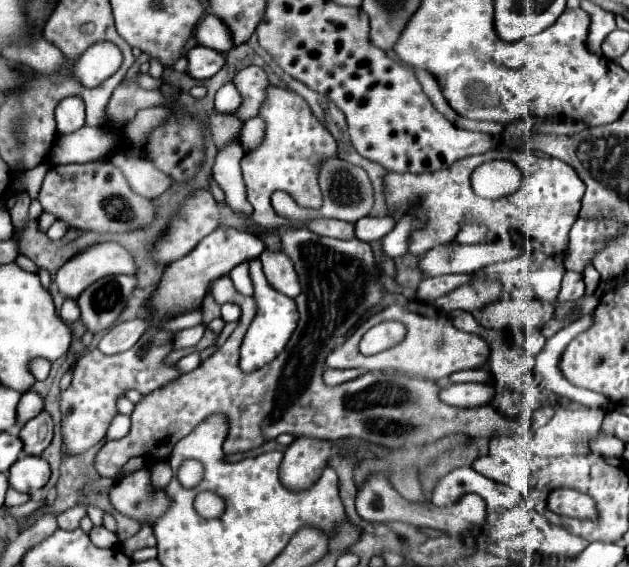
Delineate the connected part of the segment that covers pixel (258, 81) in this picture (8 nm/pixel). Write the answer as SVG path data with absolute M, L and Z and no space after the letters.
M249 66L249 68L243 68L241 72L237 72L233 83L243 96L243 102L241 102L241 108L237 108L237 112L233 112L231 116L245 122L259 114L259 106L265 100L265 88L269 86L269 80L267 80L267 74L263 68Z

